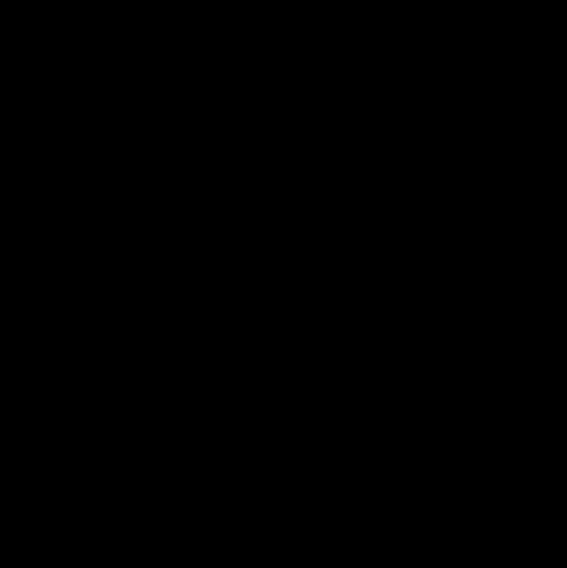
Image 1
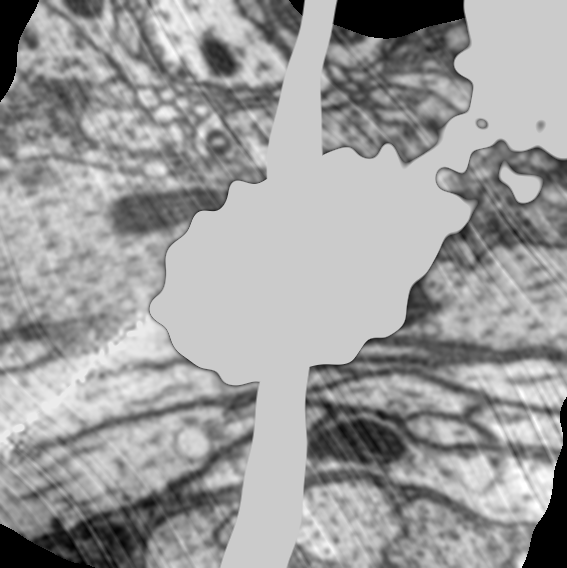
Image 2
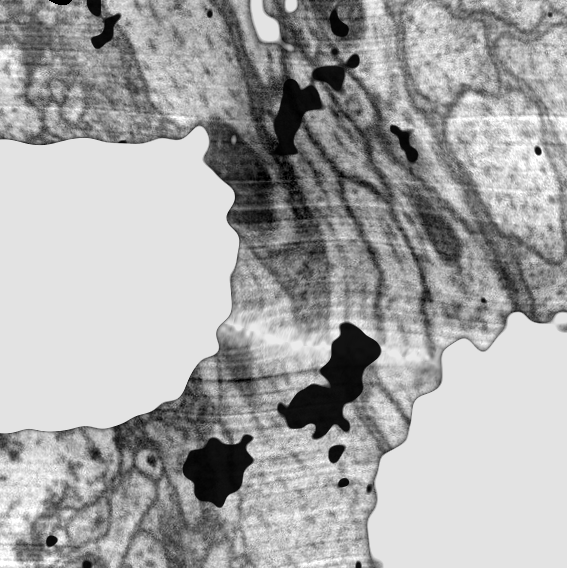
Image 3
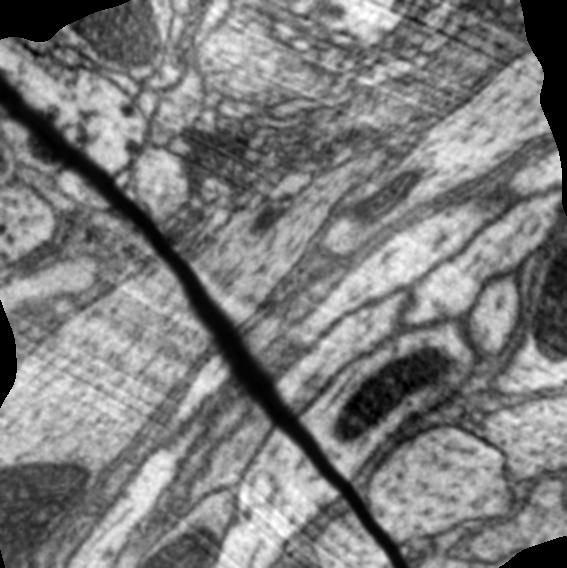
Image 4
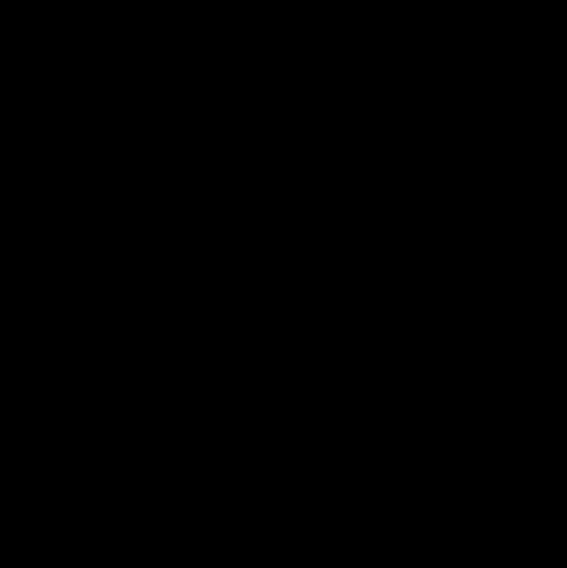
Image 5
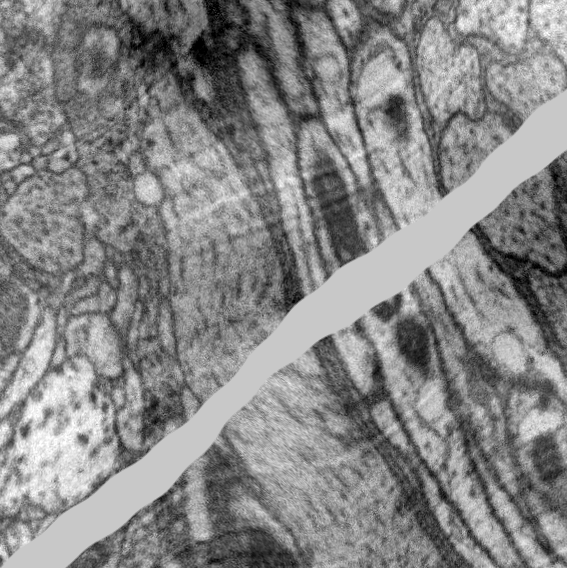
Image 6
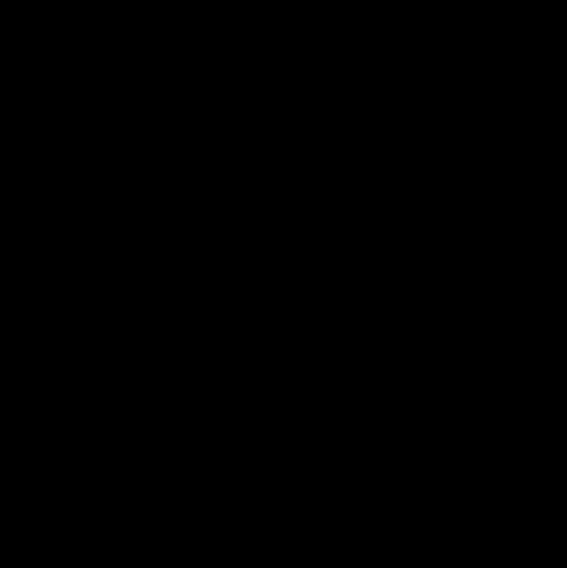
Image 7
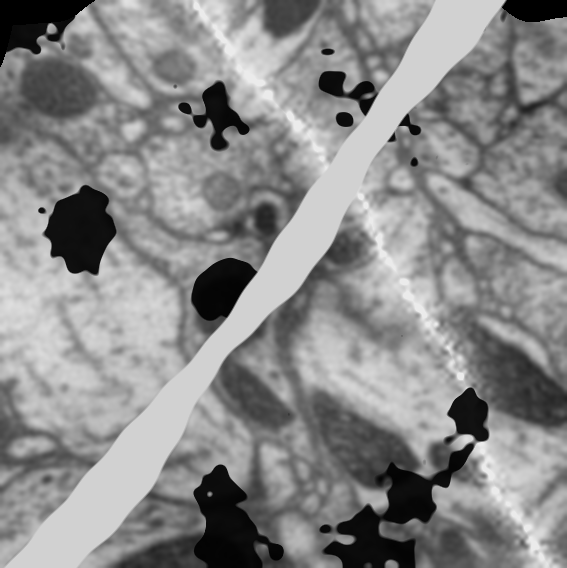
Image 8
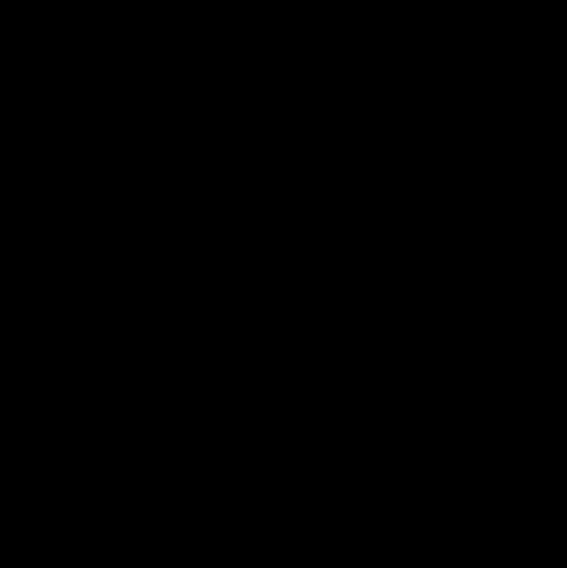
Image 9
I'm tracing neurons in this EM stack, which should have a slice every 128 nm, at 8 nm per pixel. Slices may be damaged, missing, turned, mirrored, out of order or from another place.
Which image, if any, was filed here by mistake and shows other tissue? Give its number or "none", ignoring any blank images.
8

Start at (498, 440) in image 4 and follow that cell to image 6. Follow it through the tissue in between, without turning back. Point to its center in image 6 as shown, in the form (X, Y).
(446, 79)

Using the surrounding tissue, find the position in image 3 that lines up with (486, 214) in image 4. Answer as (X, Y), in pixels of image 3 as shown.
(269, 53)

